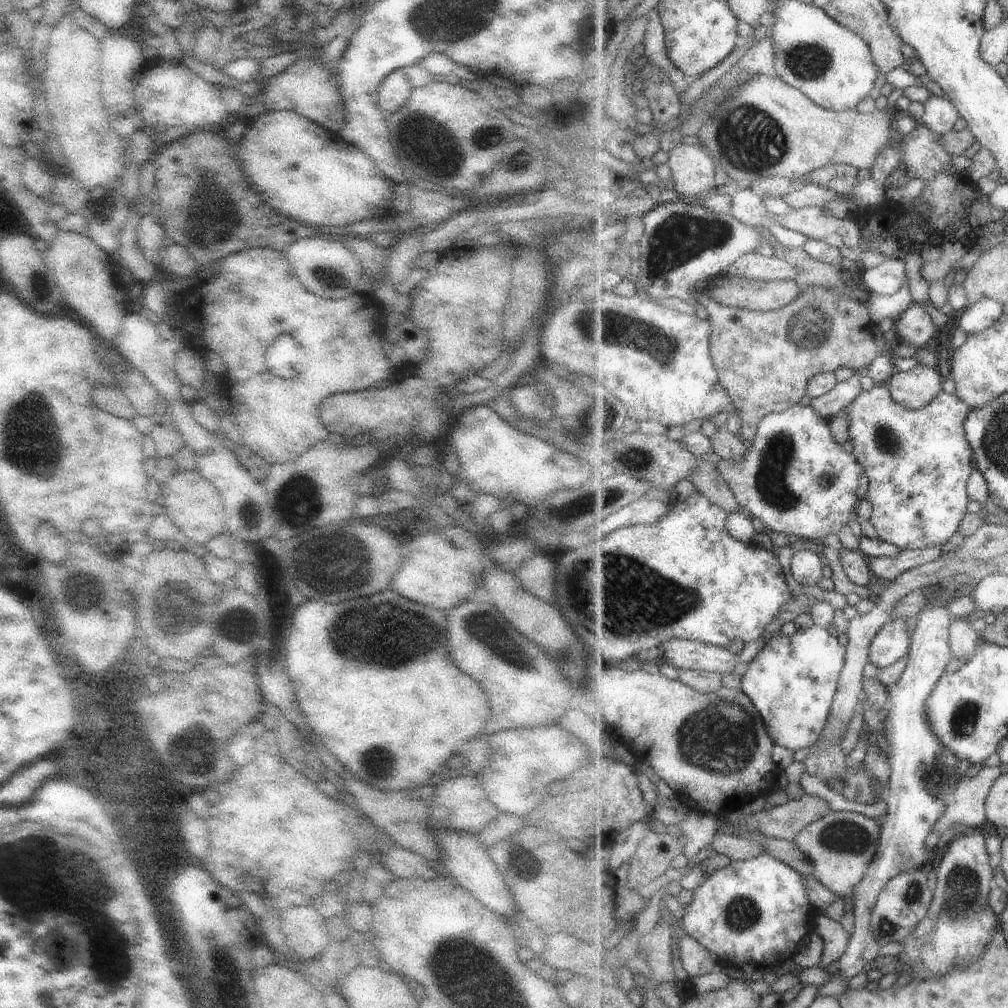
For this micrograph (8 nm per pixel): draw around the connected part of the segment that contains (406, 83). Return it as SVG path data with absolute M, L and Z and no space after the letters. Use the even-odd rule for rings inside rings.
M406 68L391 72L378 89L377 101L383 113L388 116L402 108L414 90Z

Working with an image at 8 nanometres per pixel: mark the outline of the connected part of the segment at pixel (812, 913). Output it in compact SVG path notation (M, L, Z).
M762 853L760 856L751 858L750 860L743 861L742 859L733 859L730 865L716 870L716 872L710 875L708 880L702 886L696 889L693 901L688 905L684 914L684 927L686 928L689 936L695 938L695 940L712 953L715 953L721 964L725 966L738 968L740 964L758 964L758 966L762 964L768 968L780 968L780 966L787 960L794 960L803 944L803 940L816 930L815 920L818 915L818 911L816 906L812 904L808 891L804 874L796 867L789 865L787 862L776 858L775 856Z

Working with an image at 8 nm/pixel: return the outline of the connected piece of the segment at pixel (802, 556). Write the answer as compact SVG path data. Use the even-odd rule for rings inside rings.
M796 549L791 558L791 572L800 584L816 586L824 576L825 564L826 559L821 552Z

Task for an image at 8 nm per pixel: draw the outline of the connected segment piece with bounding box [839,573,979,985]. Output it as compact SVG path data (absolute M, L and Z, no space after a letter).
M956 573L940 584L928 587L933 589L929 601L916 617L917 625L913 630L906 670L902 678L889 689L889 700L892 704L886 709L883 721L888 732L887 743L892 752L889 753L892 767L889 782L891 795L888 799L887 819L883 822L879 853L867 877L855 888L855 933L839 960L840 975L849 981L849 985L868 962L875 961L882 954L884 945L872 934L871 929L872 913L880 894L900 874L929 868L932 851L927 847L928 837L932 834L935 824L947 813L959 784L966 778L959 775L959 766L963 758L947 747L935 730L932 730L927 704L954 657L951 626L958 616L950 610L950 602L966 596L969 587L976 586L978 582L974 575Z

